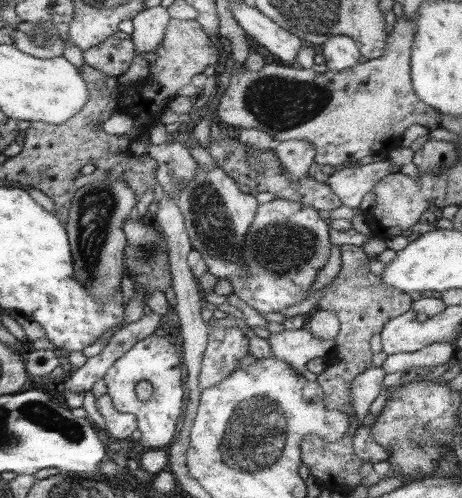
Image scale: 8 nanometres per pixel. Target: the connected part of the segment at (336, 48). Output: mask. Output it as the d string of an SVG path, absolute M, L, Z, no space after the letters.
M332 35L326 39L326 43L320 45L320 51L324 55L324 65L328 71L346 71L356 65L360 59L358 45L348 35Z

